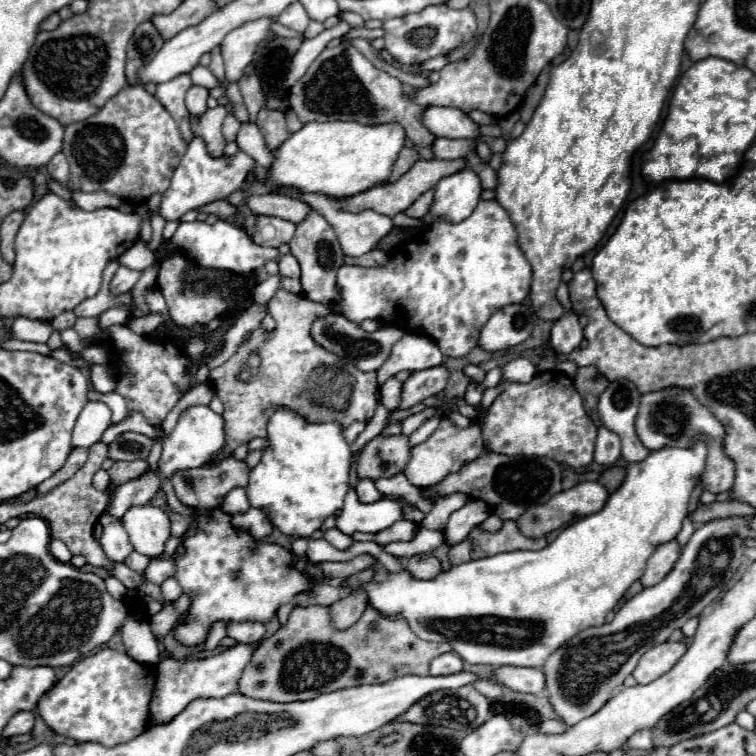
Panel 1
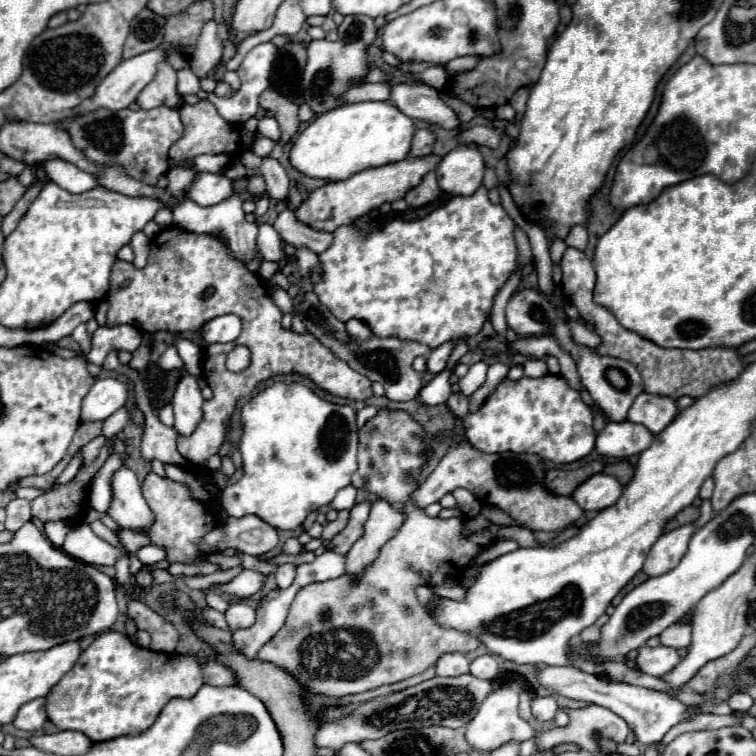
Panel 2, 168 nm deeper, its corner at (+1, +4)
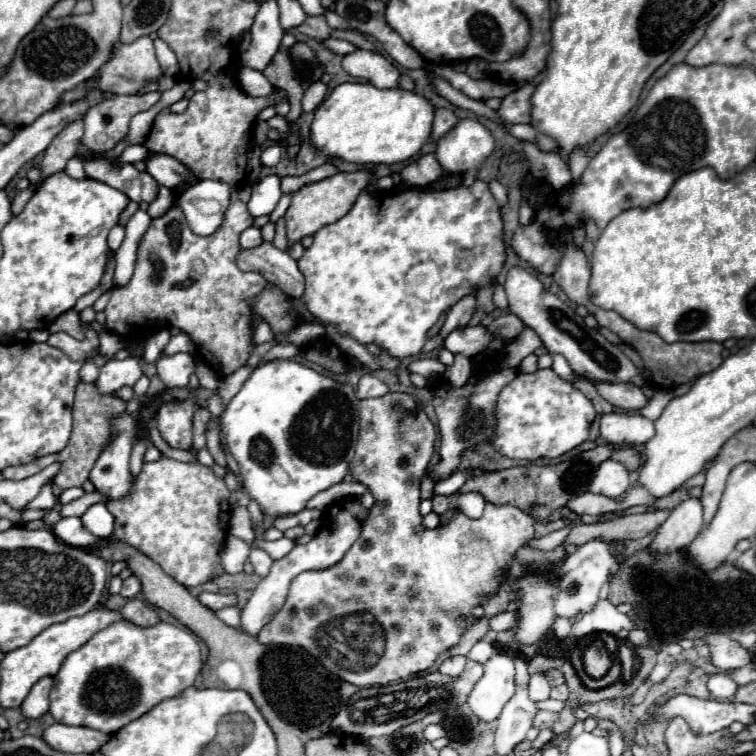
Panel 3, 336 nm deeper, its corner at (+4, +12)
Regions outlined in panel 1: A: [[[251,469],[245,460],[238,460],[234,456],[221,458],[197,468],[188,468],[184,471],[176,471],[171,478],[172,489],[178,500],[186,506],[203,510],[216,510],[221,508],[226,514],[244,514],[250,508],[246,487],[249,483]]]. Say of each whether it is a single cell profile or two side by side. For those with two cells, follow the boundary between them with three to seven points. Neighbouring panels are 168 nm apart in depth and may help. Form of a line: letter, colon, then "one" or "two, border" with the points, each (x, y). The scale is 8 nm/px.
A: two, border (244, 489), (242, 487), (234, 487), (224, 497), (221, 507)

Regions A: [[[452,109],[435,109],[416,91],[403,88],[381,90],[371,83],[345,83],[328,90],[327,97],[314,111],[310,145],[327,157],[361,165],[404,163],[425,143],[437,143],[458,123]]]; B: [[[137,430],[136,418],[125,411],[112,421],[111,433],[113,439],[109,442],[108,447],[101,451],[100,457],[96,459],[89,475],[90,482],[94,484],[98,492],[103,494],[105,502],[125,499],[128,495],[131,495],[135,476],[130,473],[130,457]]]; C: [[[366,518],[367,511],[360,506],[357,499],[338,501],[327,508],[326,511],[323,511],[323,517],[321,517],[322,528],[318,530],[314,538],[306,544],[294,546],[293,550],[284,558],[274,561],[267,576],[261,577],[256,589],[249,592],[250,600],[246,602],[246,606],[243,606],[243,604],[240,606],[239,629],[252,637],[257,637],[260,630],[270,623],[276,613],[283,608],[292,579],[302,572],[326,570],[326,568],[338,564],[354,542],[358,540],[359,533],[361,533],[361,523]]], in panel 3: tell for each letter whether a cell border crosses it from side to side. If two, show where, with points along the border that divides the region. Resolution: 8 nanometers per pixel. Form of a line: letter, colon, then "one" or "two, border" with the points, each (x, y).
A: two, border (435, 109), (428, 136), (429, 140)
B: one
C: one

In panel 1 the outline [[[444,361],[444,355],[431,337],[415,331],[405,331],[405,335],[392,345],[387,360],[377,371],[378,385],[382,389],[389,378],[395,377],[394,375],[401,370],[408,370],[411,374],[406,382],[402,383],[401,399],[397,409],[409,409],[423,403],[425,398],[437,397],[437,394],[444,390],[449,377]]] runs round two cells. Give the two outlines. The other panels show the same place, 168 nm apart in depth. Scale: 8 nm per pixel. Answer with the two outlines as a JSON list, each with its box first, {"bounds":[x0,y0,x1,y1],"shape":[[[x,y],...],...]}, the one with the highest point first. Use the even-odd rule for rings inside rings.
[{"bounds":[377,331,444,388],"shape":[[[405,331],[405,335],[392,345],[387,360],[377,371],[378,385],[384,388],[385,382],[401,370],[412,373],[440,366],[444,361],[444,355],[431,337]]]},{"bounds":[397,363,449,409],"shape":[[[444,363],[434,368],[412,372],[402,383],[401,399],[397,409],[409,409],[423,403],[425,398],[437,397],[444,390],[449,372]]]}]

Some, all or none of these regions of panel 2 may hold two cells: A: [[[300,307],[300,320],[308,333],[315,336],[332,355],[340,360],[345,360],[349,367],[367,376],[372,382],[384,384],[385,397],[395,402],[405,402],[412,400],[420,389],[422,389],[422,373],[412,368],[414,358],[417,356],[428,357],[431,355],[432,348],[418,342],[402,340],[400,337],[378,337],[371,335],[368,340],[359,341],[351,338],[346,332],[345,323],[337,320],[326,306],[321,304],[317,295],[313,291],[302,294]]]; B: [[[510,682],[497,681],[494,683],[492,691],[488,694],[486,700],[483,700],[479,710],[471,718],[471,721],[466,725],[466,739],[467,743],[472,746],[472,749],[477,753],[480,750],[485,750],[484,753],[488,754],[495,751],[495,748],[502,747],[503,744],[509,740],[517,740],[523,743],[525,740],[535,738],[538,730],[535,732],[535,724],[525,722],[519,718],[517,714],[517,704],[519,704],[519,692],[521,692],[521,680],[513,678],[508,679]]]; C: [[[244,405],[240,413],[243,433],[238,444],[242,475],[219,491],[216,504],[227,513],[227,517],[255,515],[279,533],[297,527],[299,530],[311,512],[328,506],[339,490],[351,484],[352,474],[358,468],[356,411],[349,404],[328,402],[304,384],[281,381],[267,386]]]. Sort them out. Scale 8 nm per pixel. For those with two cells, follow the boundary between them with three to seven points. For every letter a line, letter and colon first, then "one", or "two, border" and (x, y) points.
A: one
B: one
C: one

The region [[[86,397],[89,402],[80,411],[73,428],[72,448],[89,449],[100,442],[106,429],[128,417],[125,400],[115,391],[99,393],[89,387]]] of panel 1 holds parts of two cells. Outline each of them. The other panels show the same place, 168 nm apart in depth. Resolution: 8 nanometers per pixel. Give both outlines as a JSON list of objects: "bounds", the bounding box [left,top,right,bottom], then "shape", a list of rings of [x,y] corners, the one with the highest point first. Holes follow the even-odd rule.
[{"bounds":[86,387,128,425],"shape":[[[89,387],[86,397],[92,402],[100,400],[110,407],[112,412],[112,416],[110,418],[112,425],[118,424],[122,422],[124,418],[128,417],[128,406],[126,406],[125,400],[115,391],[99,393],[98,391],[93,390],[93,387]]]},{"bounds":[72,400,112,449],"shape":[[[95,400],[84,405],[75,422],[72,436],[72,448],[89,449],[93,444],[100,442],[104,431],[111,425],[112,412],[104,402]]]}]

